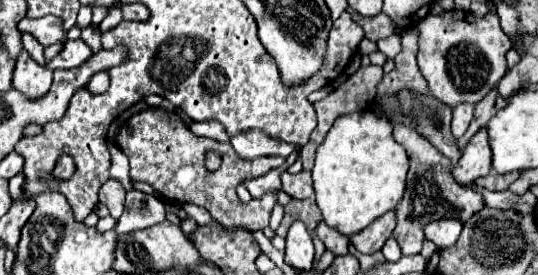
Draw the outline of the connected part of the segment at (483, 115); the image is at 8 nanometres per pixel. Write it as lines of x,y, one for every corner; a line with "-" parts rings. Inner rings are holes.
495,88
475,106
475,118
471,120
471,126
469,126
469,130
467,130
467,134
459,140
459,148
463,150
465,148
465,144
469,142
469,138
479,130
479,128
483,128
493,116
495,116
495,100
497,100
497,96
499,96
499,92
495,92

